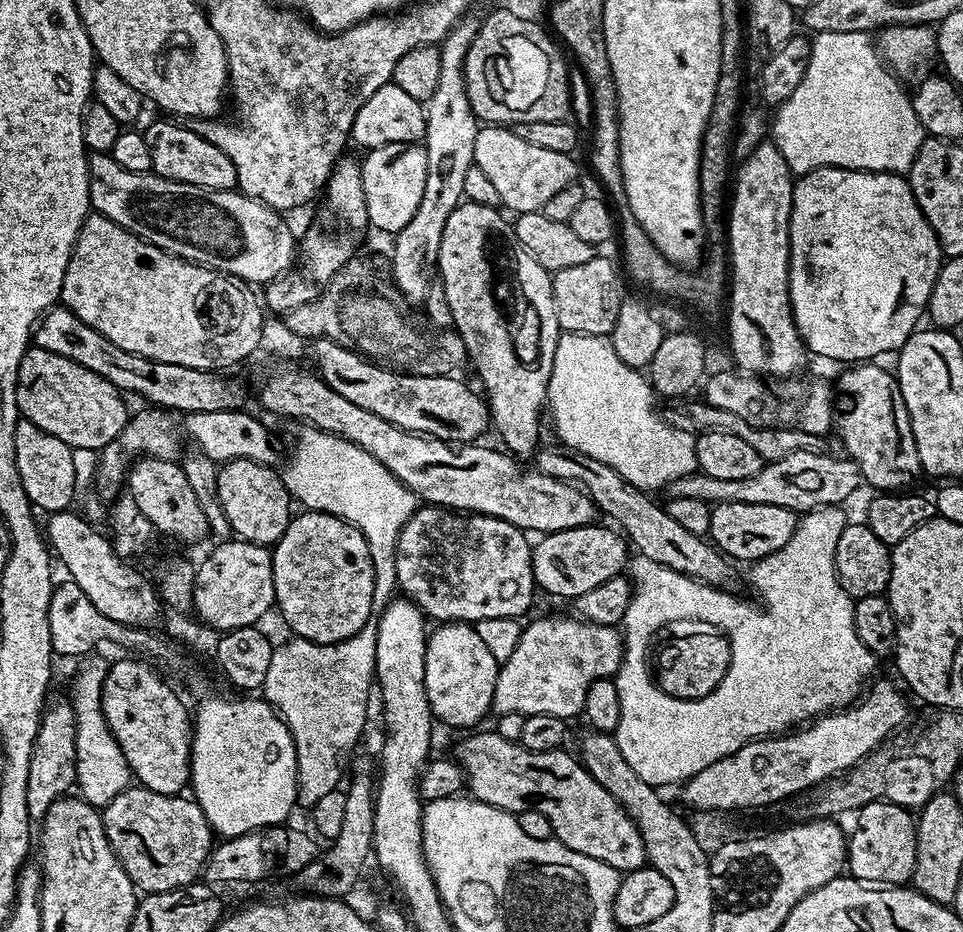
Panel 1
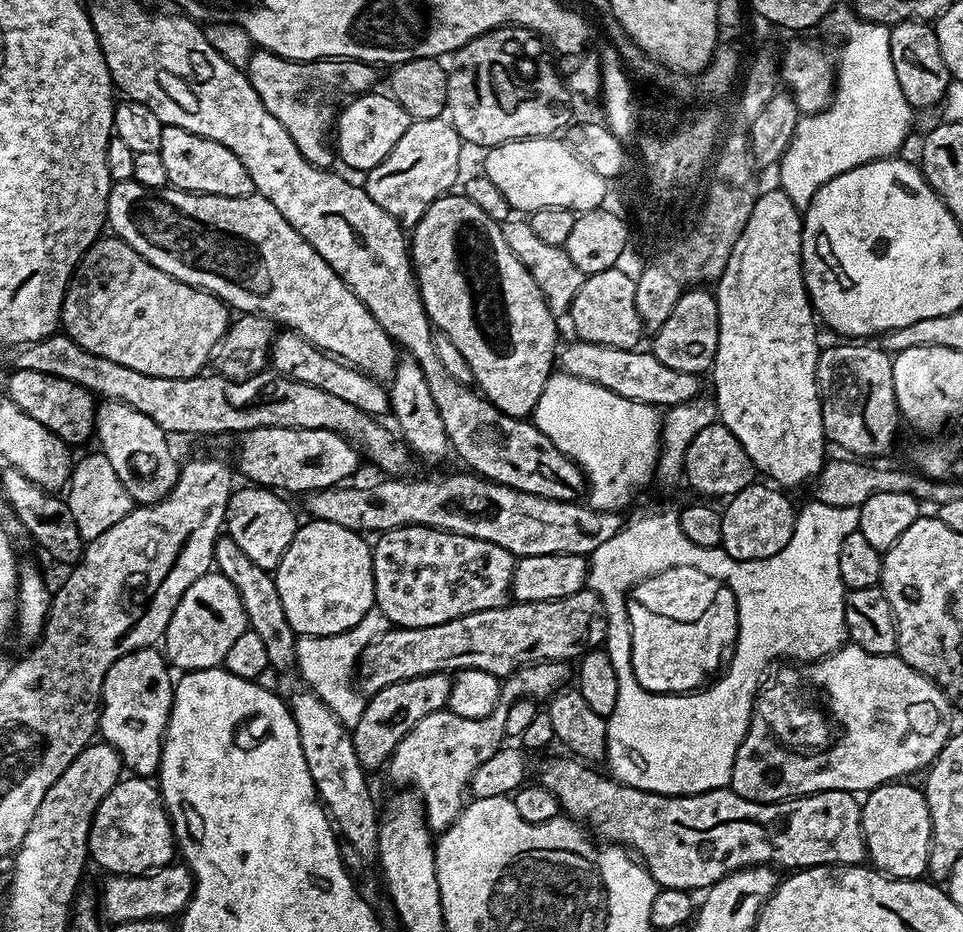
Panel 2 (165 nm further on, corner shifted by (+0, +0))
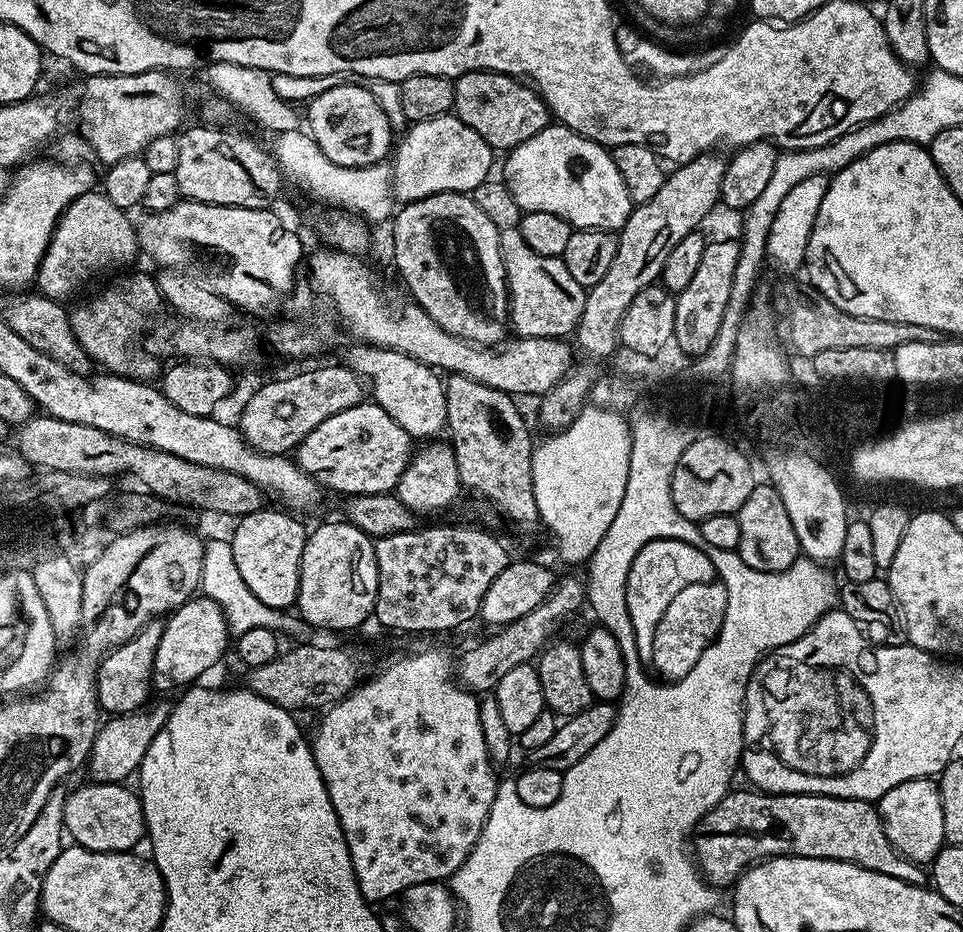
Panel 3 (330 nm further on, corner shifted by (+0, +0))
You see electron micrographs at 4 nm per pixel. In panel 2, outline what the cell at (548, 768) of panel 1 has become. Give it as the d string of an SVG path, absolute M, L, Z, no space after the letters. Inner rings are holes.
M563 755L552 756L549 760L541 762L538 783L546 786L550 794L559 798L561 809L571 819L577 822L588 820L587 827L601 841L623 846L635 853L660 888L673 888L692 894L695 893L695 888L711 888L731 872L737 872L739 868L756 868L759 864L788 868L784 870L813 868L823 864L860 866L865 863L868 855L860 821L862 804L851 792L815 792L809 796L793 796L791 800L780 800L776 804L759 804L747 800L732 791L731 787L693 796L663 796L657 792L643 792L631 788L628 784L622 784L607 775L599 776L592 769L595 767L571 755Z

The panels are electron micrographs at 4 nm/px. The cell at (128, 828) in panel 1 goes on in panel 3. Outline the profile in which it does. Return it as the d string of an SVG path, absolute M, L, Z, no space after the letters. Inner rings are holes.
M84 782L73 789L65 802L64 823L67 835L73 836L75 843L86 850L95 852L130 852L136 843L146 836L144 807L139 795L123 783L101 784Z

